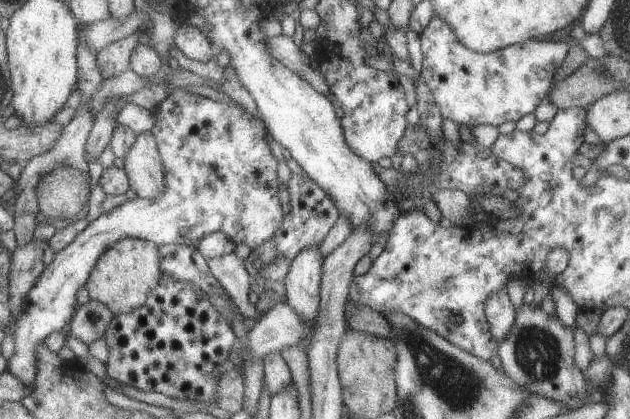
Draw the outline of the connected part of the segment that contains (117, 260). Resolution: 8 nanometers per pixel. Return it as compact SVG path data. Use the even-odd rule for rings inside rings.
M125 238L111 248L101 258L100 264L93 270L91 282L87 284L92 300L107 304L116 316L133 312L149 301L149 296L161 284L162 268L160 245L141 238Z

